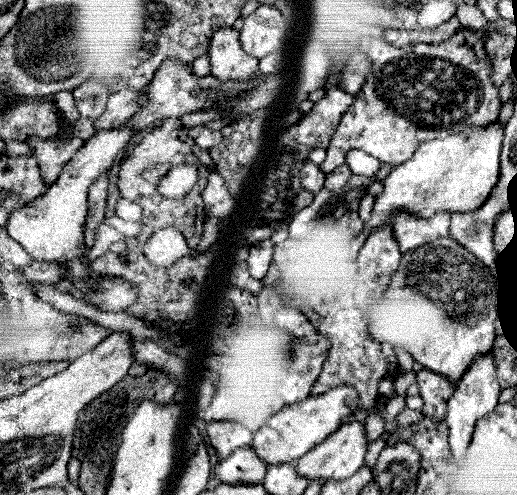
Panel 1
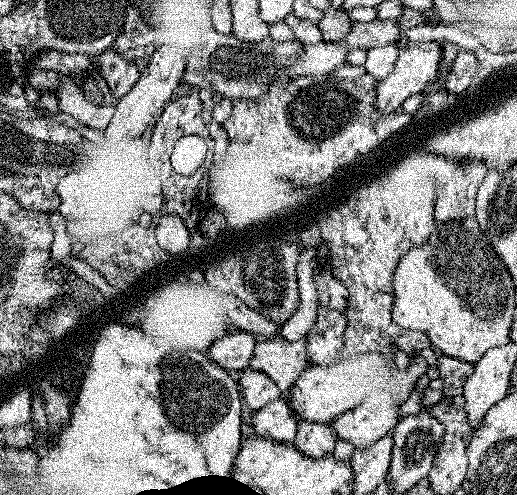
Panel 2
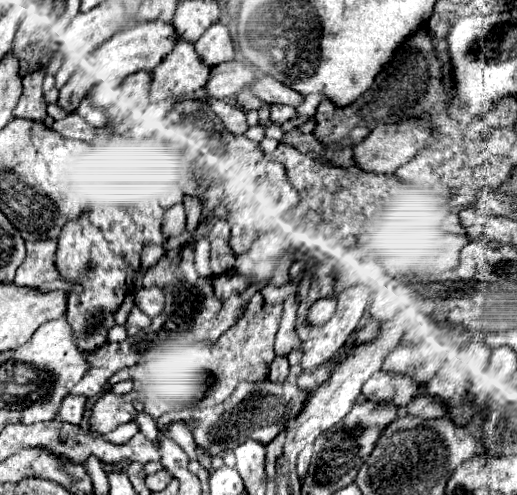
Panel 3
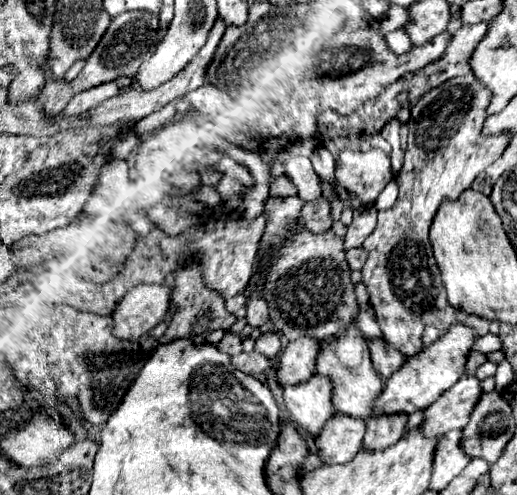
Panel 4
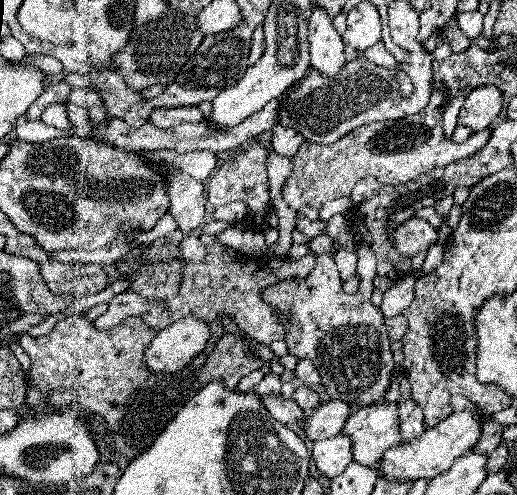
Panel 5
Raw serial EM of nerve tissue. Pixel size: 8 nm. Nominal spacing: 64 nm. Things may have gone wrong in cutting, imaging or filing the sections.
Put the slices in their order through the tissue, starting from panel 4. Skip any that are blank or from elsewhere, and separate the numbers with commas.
4, 5, 3, 2, 1

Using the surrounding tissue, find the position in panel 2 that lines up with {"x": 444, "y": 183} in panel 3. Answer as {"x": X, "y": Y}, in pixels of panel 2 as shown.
{"x": 59, "y": 284}

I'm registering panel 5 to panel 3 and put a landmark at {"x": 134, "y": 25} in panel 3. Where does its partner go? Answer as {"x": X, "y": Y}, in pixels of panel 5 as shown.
{"x": 407, "y": 486}

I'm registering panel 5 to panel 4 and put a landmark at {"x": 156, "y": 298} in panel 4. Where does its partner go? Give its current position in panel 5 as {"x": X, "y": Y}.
{"x": 202, "y": 327}

